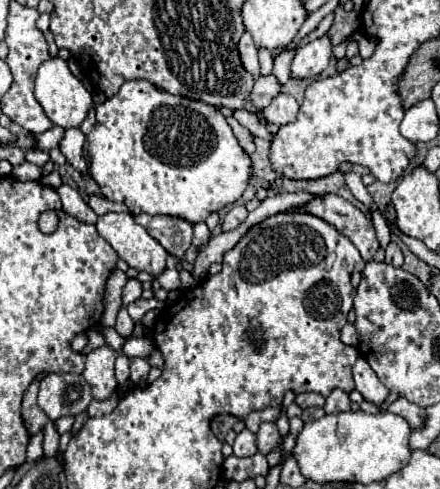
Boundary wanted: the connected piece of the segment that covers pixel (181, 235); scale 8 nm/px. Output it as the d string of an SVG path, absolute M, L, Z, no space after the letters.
M133 215L133 219L145 227L145 231L161 243L161 247L171 253L177 259L183 259L185 251L191 245L193 237L193 227L179 219L179 217L169 217L169 215Z

